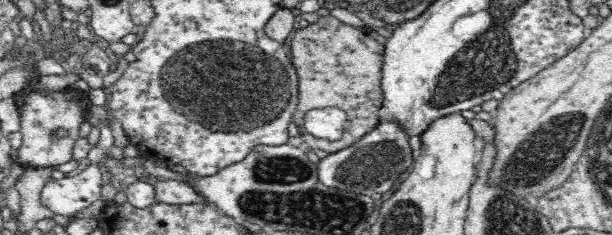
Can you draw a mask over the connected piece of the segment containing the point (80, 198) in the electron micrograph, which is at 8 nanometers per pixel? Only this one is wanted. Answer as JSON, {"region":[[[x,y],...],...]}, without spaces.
{"region":[[[108,125],[101,127],[99,133],[99,143],[95,148],[91,148],[87,157],[89,158],[89,165],[79,174],[73,177],[57,176],[52,174],[50,180],[45,184],[41,192],[41,203],[50,209],[53,213],[59,215],[73,217],[75,213],[79,213],[81,209],[89,207],[93,201],[99,200],[101,195],[101,170],[102,155],[104,151],[112,148],[113,136]]]}

